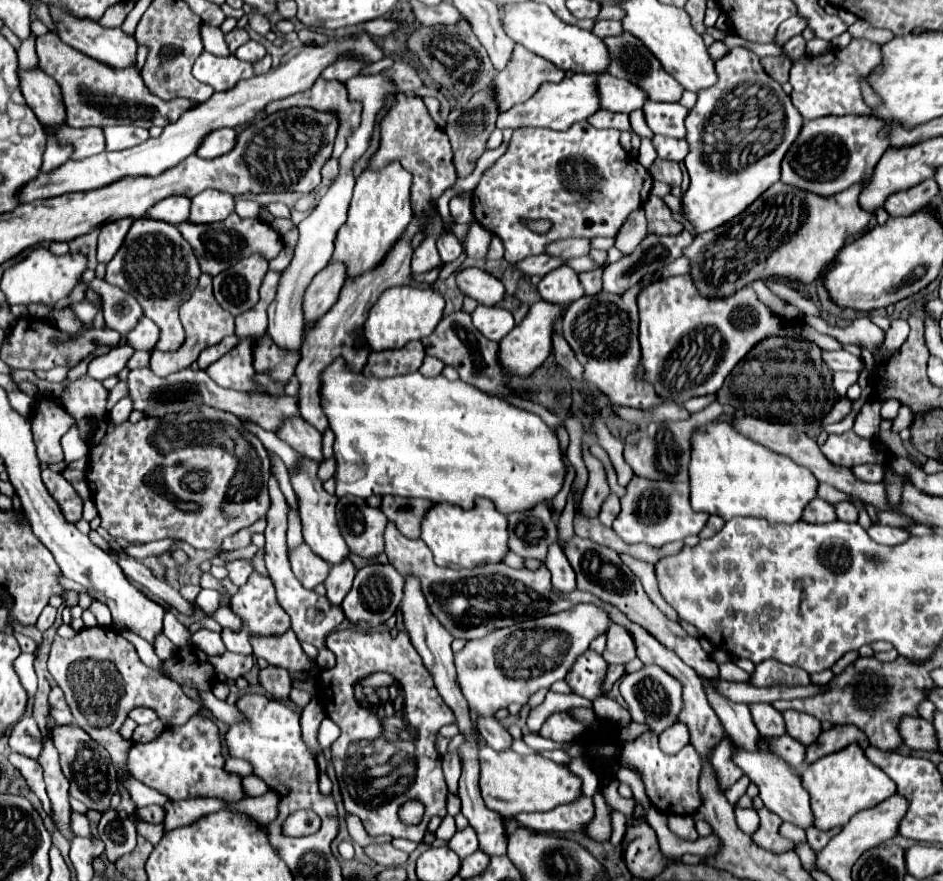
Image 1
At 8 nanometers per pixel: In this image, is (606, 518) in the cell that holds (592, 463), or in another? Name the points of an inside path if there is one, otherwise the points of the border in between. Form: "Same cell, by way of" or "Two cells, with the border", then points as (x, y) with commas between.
Two cells, with the border (598, 518), (601, 510), (601, 505), (605, 502), (605, 499), (607, 499), (607, 497), (611, 494)

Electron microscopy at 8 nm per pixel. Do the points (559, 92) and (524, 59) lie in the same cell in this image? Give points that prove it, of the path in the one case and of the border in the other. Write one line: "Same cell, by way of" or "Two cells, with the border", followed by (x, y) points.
Two cells, with the border (498, 114), (510, 111), (511, 107), (531, 99), (543, 83), (560, 83), (566, 77)

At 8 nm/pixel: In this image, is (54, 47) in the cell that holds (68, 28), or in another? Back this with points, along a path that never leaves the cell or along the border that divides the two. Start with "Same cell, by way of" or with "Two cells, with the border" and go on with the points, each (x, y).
Two cells, with the border (58, 35), (62, 38), (63, 43), (88, 55), (88, 58), (95, 59), (96, 62), (110, 67), (112, 70), (126, 70), (136, 66)

